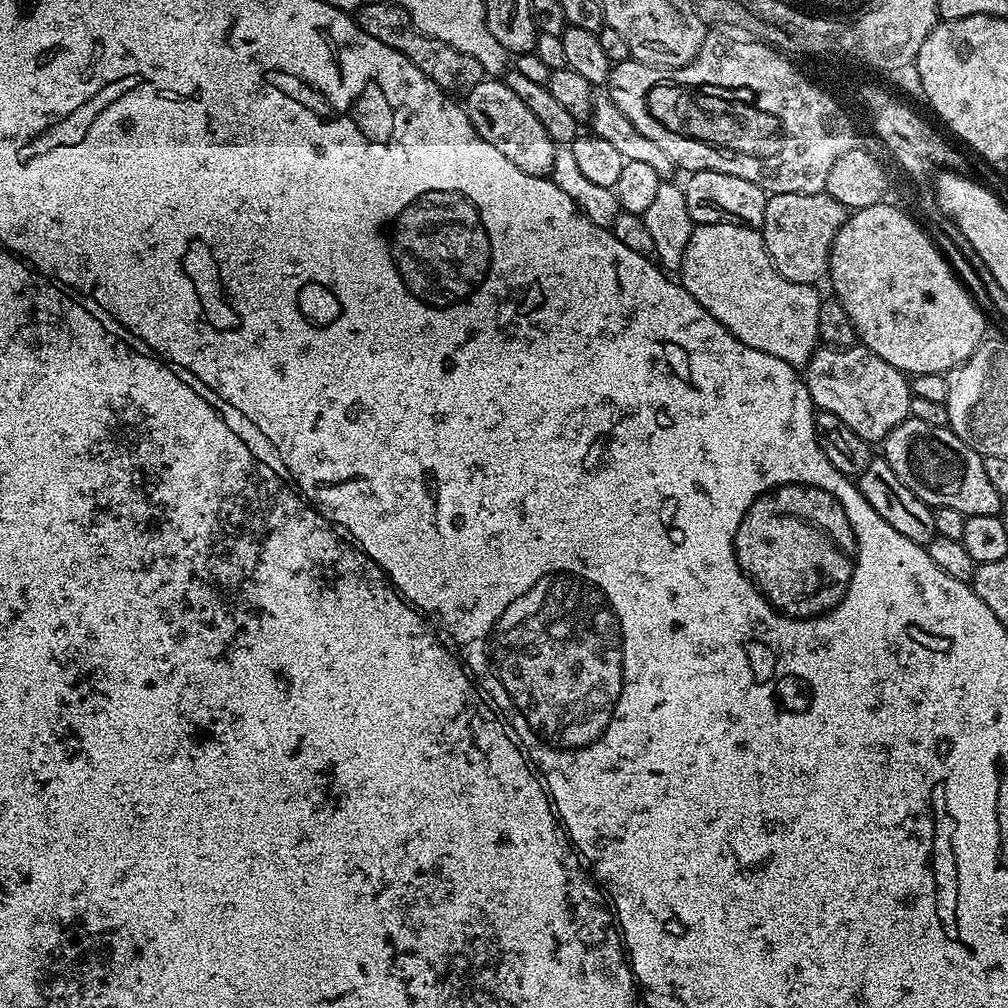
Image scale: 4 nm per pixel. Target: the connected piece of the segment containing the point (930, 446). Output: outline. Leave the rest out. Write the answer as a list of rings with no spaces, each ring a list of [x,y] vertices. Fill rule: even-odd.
[[[909,415],[882,441],[882,458],[898,474],[902,486],[906,486],[921,500],[932,508],[950,506],[950,510],[958,510],[963,516],[974,514],[1001,515],[1002,498],[994,486],[990,486],[990,478],[986,478],[984,457],[980,456],[962,438],[952,433],[949,427],[930,426],[930,422],[922,422]]]

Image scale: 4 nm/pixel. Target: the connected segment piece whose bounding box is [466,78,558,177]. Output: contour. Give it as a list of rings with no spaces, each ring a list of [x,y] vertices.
[[[500,78],[480,80],[478,86],[466,93],[466,100],[466,111],[474,130],[486,138],[490,146],[495,146],[503,156],[510,158],[518,170],[535,176],[551,177],[558,146],[550,134],[546,134],[546,126],[534,118],[533,112],[524,105],[522,98],[518,98],[518,94],[514,94],[514,90],[510,90],[507,82]]]

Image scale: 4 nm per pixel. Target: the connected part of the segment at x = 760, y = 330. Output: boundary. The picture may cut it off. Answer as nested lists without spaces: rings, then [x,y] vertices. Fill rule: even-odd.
[[[737,224],[695,225],[686,244],[678,280],[706,311],[714,314],[714,318],[718,318],[718,322],[722,322],[722,326],[726,326],[726,330],[734,334],[734,338],[738,338],[746,346],[754,346],[754,350],[774,354],[774,358],[782,358],[782,362],[800,370],[807,365],[808,359],[818,347],[821,293],[816,293],[817,289],[811,284],[799,284],[782,278],[766,250],[763,236],[755,228]]]

